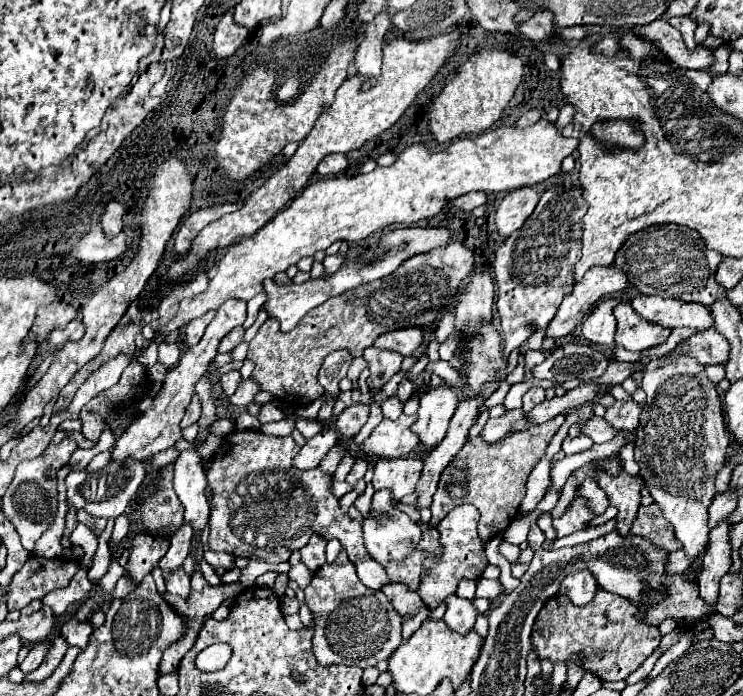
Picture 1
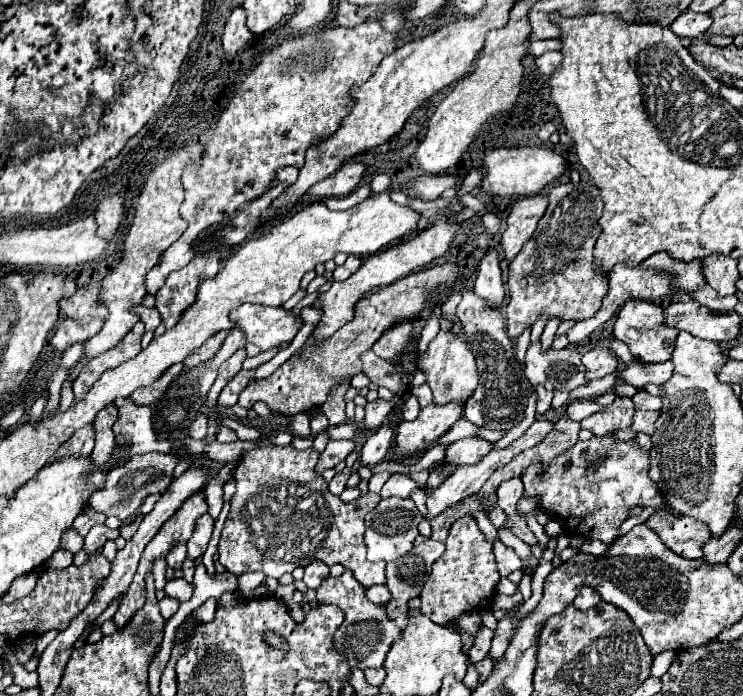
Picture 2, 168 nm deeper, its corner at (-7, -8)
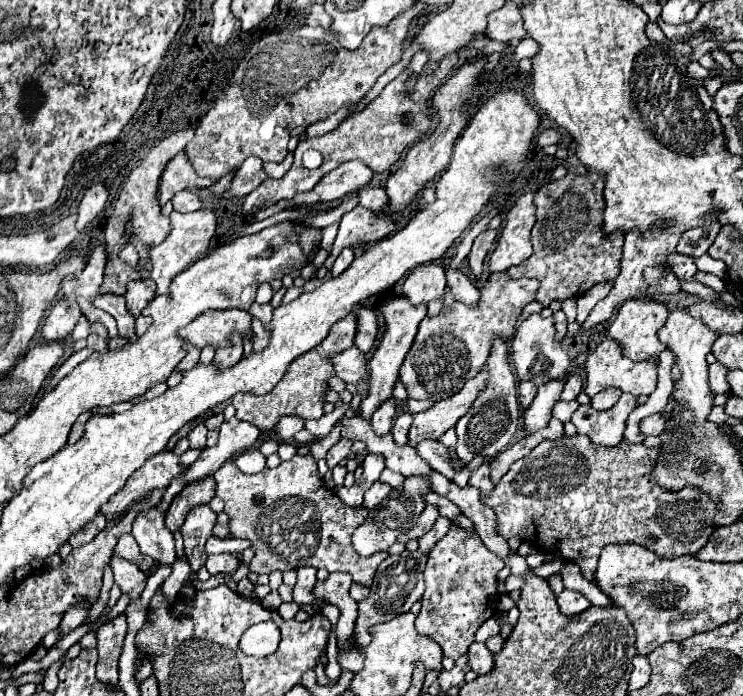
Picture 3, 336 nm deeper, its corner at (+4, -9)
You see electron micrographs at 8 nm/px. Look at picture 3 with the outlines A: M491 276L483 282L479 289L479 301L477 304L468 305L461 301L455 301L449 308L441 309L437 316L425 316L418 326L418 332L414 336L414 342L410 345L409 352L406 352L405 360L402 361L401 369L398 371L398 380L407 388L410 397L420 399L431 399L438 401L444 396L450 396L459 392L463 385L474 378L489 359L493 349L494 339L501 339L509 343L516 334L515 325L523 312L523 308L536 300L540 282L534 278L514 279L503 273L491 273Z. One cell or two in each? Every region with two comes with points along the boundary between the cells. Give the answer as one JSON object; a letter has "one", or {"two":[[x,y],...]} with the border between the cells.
{"A":"one"}

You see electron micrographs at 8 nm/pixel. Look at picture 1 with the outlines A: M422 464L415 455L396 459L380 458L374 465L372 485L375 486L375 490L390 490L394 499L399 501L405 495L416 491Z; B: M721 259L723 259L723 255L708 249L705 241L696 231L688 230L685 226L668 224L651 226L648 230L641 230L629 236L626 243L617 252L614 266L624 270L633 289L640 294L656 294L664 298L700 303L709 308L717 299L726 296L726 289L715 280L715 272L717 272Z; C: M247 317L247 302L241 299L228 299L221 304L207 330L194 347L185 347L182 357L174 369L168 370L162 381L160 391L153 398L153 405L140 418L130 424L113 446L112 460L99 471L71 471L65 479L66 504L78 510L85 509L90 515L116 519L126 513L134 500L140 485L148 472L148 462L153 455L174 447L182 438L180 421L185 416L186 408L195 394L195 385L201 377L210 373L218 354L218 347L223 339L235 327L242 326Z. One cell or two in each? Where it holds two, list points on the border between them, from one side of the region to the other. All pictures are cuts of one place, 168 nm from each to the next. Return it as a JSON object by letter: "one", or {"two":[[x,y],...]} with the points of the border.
{"A":"one","B":"one","C":{"two":[[112,461],[122,461],[127,457],[146,459],[148,461]]}}

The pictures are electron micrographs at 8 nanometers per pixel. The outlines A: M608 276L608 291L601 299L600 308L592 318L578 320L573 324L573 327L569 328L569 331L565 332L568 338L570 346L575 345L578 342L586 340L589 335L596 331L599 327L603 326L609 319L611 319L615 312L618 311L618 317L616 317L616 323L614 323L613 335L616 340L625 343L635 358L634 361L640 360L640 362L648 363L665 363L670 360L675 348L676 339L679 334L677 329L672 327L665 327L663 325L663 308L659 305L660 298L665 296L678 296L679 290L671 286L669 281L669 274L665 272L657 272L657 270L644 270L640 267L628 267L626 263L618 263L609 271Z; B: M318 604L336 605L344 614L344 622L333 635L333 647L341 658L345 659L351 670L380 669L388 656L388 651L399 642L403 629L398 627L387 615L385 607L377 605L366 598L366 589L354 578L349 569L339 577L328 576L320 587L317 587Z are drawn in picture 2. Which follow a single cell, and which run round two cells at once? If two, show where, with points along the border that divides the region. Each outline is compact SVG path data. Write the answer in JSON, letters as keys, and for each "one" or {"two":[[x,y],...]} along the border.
{"A":{"two":[[657,302],[655,300],[629,299],[617,310]]},"B":"one"}

